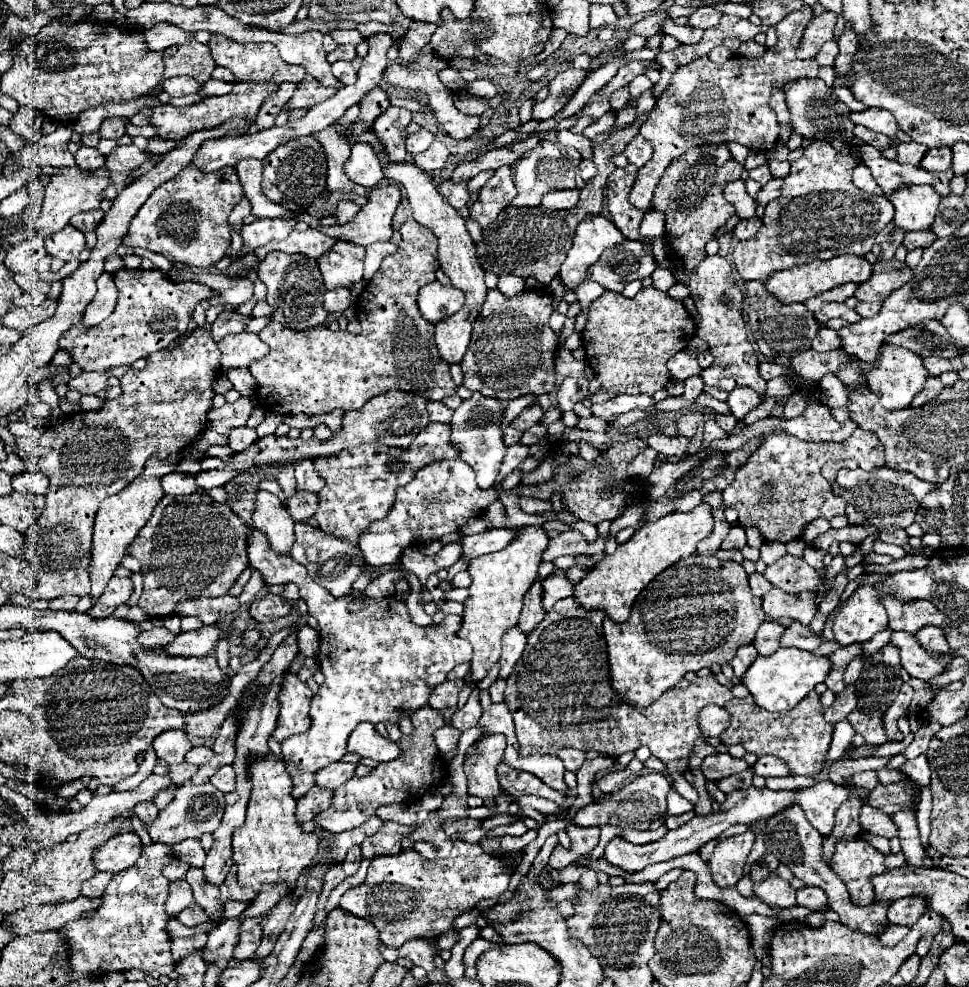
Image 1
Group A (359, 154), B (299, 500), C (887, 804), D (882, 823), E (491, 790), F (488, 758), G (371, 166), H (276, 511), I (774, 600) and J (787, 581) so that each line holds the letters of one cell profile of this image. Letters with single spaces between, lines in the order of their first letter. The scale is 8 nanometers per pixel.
A G
B
C
D
E F
H
I
J

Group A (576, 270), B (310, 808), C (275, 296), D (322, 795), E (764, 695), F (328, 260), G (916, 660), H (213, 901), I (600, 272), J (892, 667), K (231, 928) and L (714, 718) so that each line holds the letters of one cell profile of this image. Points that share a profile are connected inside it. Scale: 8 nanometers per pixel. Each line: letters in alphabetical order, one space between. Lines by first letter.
A
B D
C
E
F
G
H
I
J
K
L

